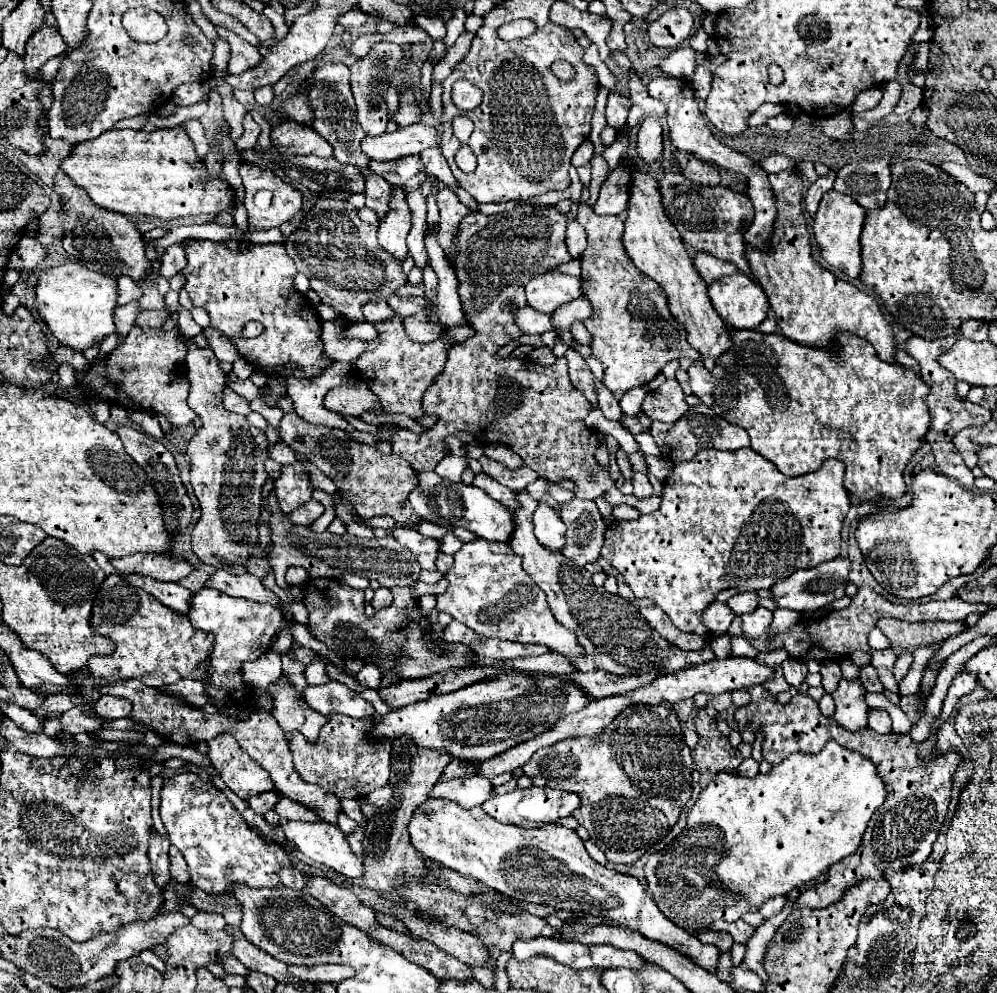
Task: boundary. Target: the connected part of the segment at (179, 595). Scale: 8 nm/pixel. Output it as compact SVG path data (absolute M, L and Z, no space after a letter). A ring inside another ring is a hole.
M128 573L128 575L122 575L128 583L144 589L146 593L154 595L160 603L168 605L170 609L176 609L178 613L188 613L190 609L190 597L192 593L188 589L184 589L182 585L178 583L162 583L162 581L154 581L152 577L144 577L144 575L138 575L138 573Z

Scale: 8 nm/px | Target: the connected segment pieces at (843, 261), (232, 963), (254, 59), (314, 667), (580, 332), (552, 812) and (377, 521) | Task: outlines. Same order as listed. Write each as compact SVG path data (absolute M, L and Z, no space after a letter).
M832 189L822 197L816 211L816 219L814 219L814 237L816 237L816 243L822 247L826 261L842 269L850 279L856 279L862 273L860 233L862 233L864 215L866 215L866 209L862 209L852 197Z
M234 955L224 957L224 961L220 961L220 965L226 969L226 973L236 973L236 975L242 975L242 977L248 975L248 969L244 965L240 965L240 961Z
M218 29L218 35L228 39L230 47L232 47L232 57L228 61L228 73L230 75L240 75L256 65L260 65L260 51L258 47L252 47L248 41L244 41L240 35L232 33L232 31L226 31L226 29Z
M314 659L314 661L306 667L304 677L306 677L306 681L308 681L310 685L326 683L326 681L328 681L328 675L326 675L326 671L324 671L324 663L322 663L320 659Z
M575 321L570 329L574 339L583 345L590 345L592 342L591 334L586 330L583 323L580 321Z
M530 787L530 789L516 789L506 795L496 795L494 799L486 801L484 811L492 815L500 823L512 823L520 827L544 827L548 823L556 823L562 817L568 817L574 813L574 809L580 807L580 797L576 793L550 789L550 787Z
M357 515L357 520L360 522L368 522L374 528L383 528L385 530L393 529L396 526L396 521L390 516L379 516L371 519L365 519Z

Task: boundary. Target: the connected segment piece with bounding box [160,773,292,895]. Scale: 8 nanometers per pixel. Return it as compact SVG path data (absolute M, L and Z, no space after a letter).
M182 773L174 775L170 779L164 779L164 789L160 793L160 819L168 831L168 839L172 845L180 849L184 855L188 869L190 869L190 883L198 889L210 893L210 895L224 895L230 893L232 885L250 885L250 887L278 887L278 871L292 865L292 861L284 851L284 847L278 843L270 843L260 839L254 831L248 829L246 821L242 819L240 811L228 801L228 797L214 787L214 783L204 781L196 773Z

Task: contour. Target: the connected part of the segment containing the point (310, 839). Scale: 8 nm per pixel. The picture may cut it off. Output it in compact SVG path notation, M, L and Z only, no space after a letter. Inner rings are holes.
M268 811L264 815L264 819L268 821L272 827L280 827L280 831L284 833L286 841L292 843L296 847L296 851L300 851L302 855L310 857L312 861L320 863L320 865L326 865L334 871L338 871L340 875L344 877L362 877L364 873L364 867L362 863L352 855L348 843L346 843L346 835L332 823L326 823L326 821L314 821L314 823L306 823L306 821L280 821L279 815L275 811Z

